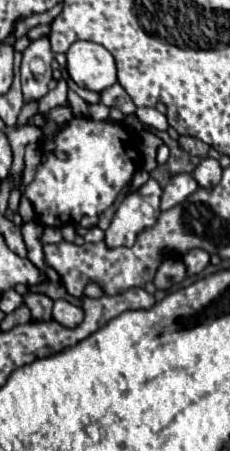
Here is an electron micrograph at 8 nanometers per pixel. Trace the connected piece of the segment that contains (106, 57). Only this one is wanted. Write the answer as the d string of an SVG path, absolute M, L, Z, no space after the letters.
M79 40L69 48L67 72L77 86L93 92L101 92L117 82L117 70L111 52L95 42Z

